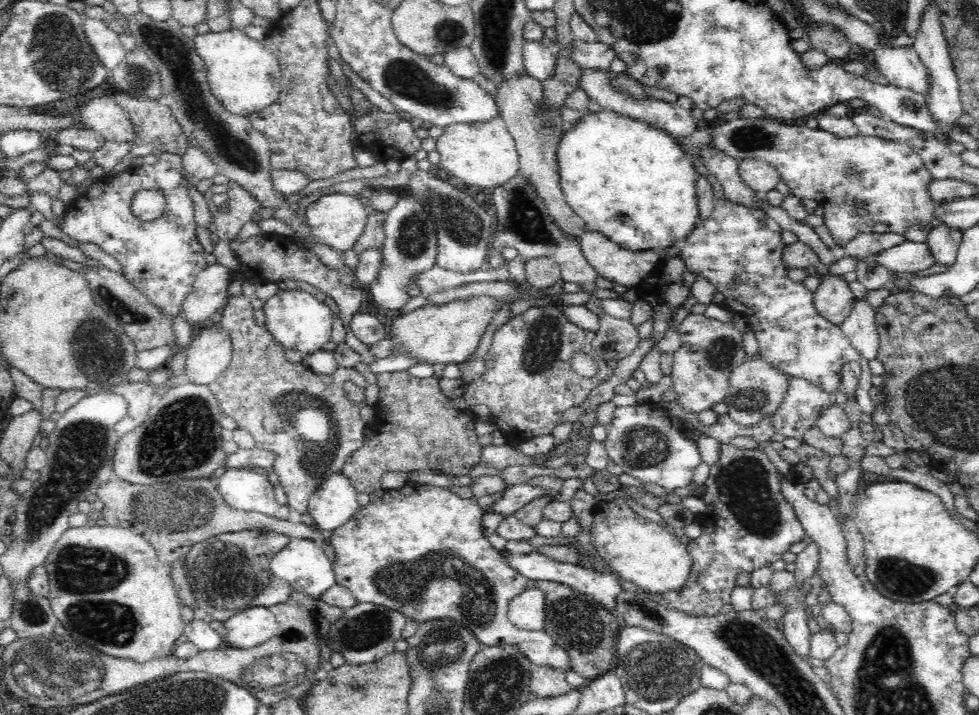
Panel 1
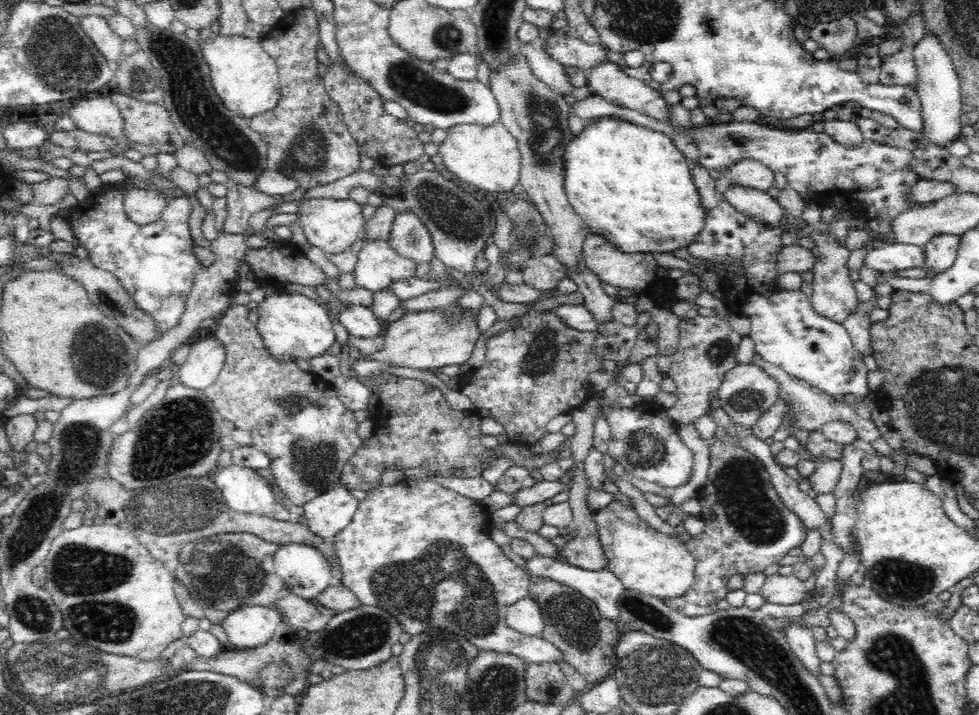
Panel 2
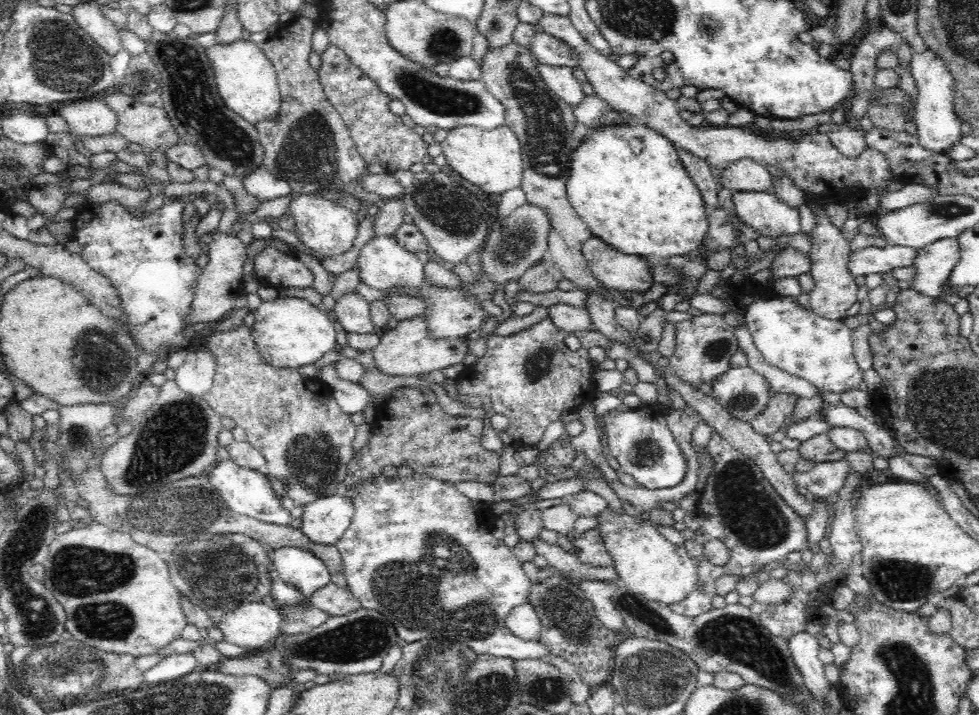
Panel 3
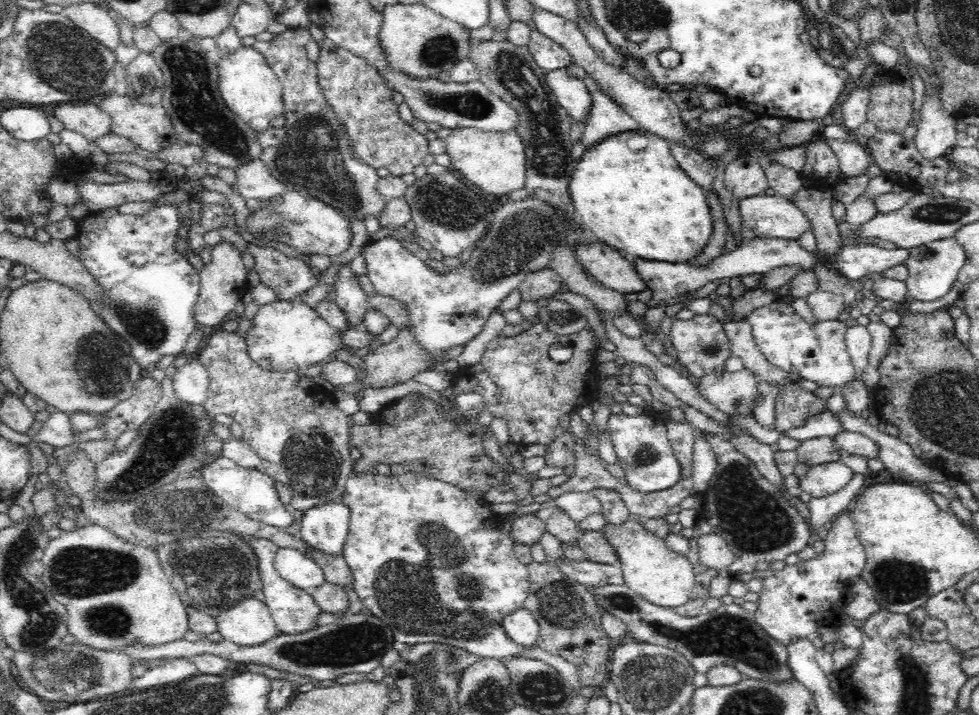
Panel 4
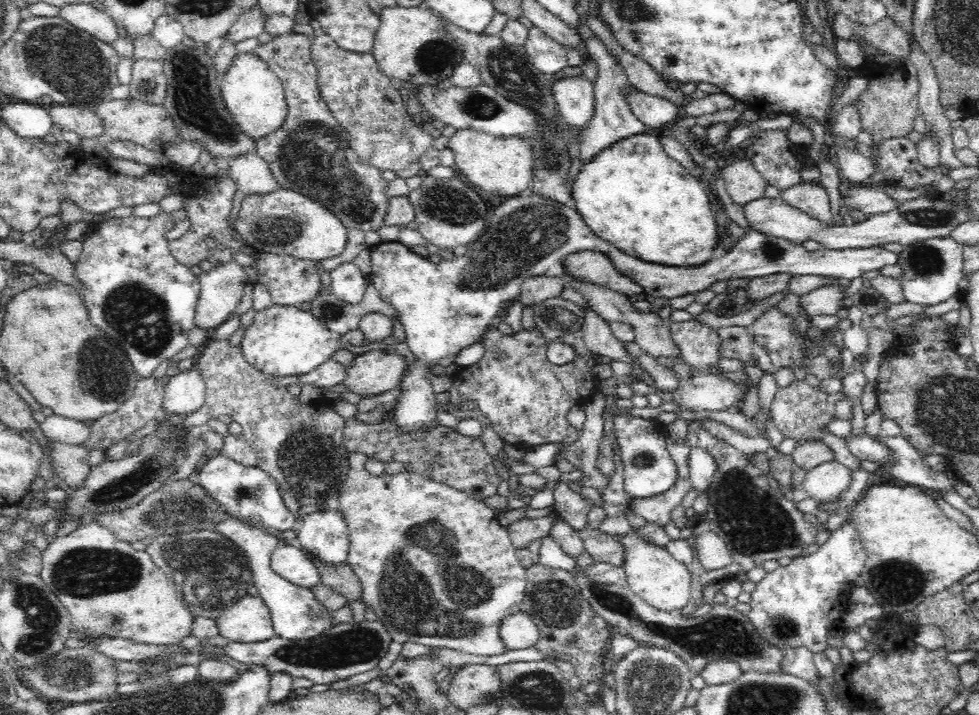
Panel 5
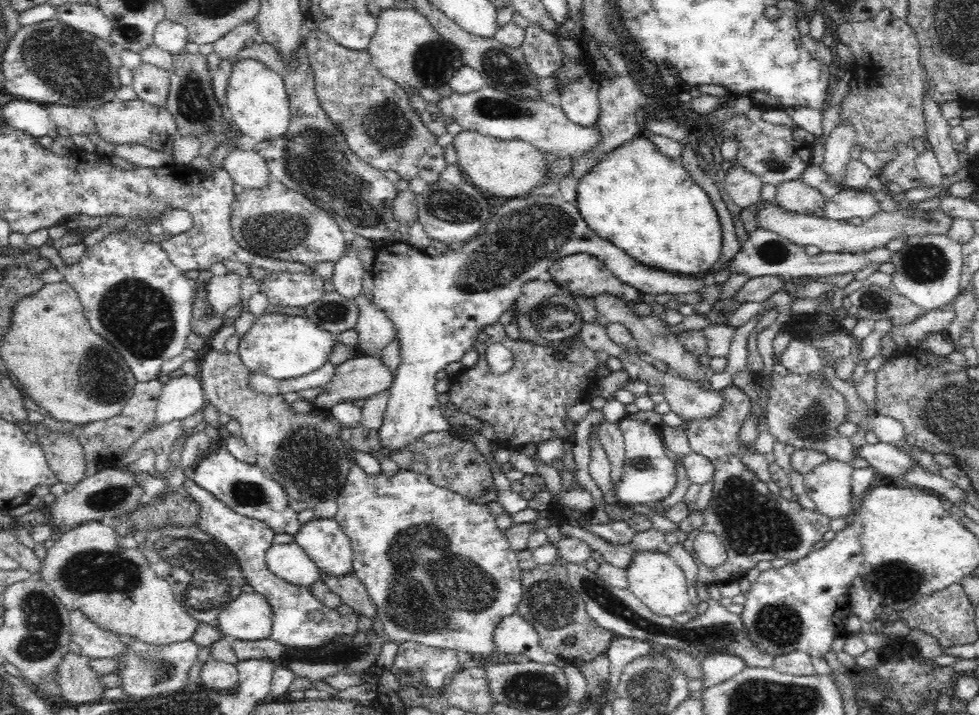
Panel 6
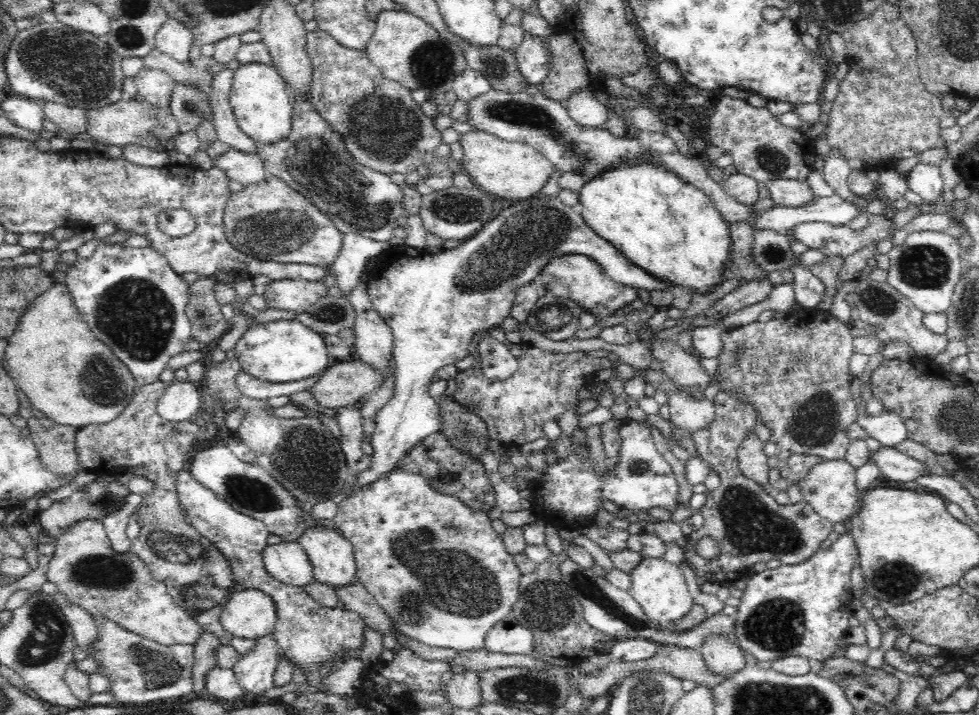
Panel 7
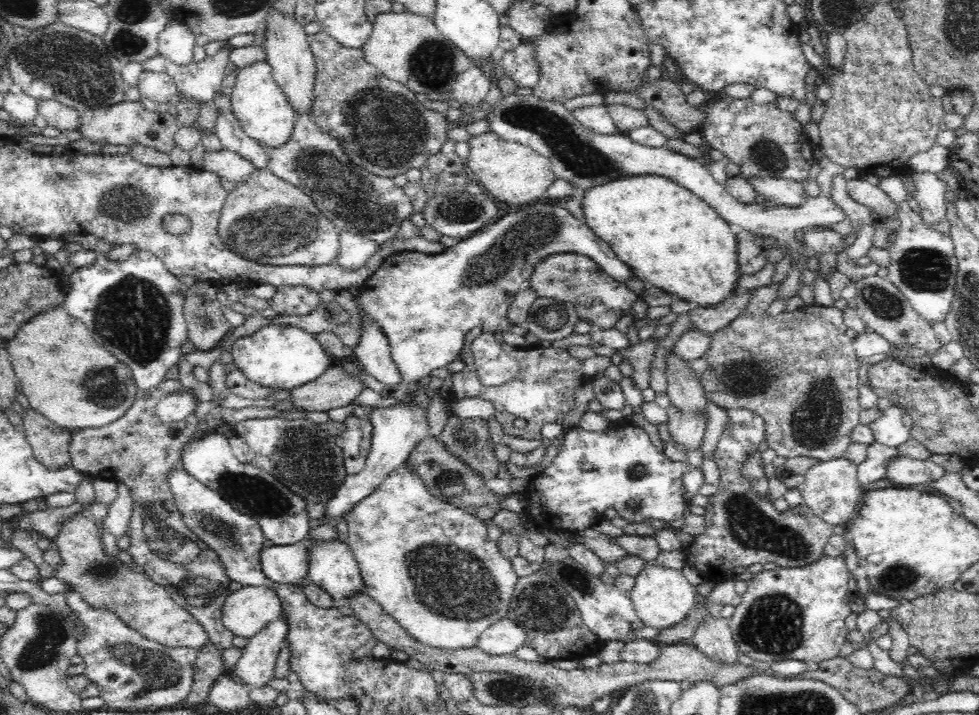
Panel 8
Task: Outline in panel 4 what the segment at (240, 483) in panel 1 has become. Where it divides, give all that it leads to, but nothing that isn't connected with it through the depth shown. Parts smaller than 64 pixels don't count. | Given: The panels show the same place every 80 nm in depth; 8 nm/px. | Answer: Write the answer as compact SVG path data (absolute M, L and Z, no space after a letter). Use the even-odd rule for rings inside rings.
M224 456L216 458L212 463L205 464L201 468L202 480L211 492L216 493L231 509L245 514L259 522L269 526L276 526L278 529L286 529L296 521L294 517L285 510L284 504L279 501L274 483L276 480L265 472L256 469L241 467Z

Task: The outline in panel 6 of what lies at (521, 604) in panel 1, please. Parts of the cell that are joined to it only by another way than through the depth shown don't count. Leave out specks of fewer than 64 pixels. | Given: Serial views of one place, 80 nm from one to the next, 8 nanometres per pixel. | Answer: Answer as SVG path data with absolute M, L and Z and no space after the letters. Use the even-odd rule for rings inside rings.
M518 613L504 617L494 630L494 648L496 653L525 654L532 661L562 665L561 658L555 658L540 648L539 631Z

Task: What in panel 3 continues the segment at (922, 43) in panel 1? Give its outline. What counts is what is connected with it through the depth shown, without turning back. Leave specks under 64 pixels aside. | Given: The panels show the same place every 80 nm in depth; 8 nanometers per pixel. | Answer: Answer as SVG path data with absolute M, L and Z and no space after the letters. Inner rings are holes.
M926 49L922 53L913 53L911 59L911 73L917 84L918 96L915 106L915 123L917 124L917 137L922 147L942 153L951 152L959 144L962 138L960 125L963 120L954 112L953 99L953 78L947 72L946 64L939 56Z

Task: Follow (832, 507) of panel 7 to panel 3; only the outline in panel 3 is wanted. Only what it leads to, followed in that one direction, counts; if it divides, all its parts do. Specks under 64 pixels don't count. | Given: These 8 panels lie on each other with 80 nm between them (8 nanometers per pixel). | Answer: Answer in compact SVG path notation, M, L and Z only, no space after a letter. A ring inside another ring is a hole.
M844 458L832 462L819 462L807 472L792 471L793 481L798 486L804 486L816 498L834 496L843 487L850 463Z

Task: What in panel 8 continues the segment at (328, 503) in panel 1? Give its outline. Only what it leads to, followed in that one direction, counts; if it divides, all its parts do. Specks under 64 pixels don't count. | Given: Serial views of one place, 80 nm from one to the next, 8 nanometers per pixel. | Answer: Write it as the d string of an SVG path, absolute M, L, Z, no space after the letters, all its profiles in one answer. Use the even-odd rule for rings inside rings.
M339 538L307 545L307 557L308 579L330 594L335 604L348 601L354 593L363 591L358 561L350 547Z

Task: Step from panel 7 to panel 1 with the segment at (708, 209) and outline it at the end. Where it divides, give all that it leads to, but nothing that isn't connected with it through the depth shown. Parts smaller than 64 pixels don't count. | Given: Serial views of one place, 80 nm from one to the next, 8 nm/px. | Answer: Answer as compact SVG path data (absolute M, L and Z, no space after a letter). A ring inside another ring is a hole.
M602 109L598 112L589 112L585 115L582 114L577 124L573 127L569 126L568 132L561 138L560 145L557 148L557 165L559 174L561 175L561 189L568 206L586 223L587 229L602 233L604 236L610 238L611 242L614 242L615 245L622 247L624 250L638 252L652 250L656 247L666 248L674 247L676 244L681 245L681 243L688 239L689 234L693 232L694 228L696 228L696 224L700 222L696 186L697 172L694 169L691 155L686 153L669 134L652 128L641 120L618 115L614 111L608 111L607 109Z

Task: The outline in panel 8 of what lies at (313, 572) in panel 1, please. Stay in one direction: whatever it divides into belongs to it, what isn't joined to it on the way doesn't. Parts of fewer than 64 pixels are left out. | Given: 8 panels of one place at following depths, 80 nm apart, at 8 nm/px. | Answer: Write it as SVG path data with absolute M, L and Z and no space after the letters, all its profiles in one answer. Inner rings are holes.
M301 540L293 545L272 545L261 550L260 562L266 577L278 584L300 582L309 573L307 542Z

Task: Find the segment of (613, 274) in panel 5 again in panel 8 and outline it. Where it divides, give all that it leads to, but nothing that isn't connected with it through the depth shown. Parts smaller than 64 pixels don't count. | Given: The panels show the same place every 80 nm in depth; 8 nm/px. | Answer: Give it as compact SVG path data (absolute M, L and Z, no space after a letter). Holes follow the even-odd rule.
M552 254L543 259L535 268L531 278L523 284L522 290L531 288L539 298L552 298L560 302L574 304L580 320L604 330L614 328L615 324L639 299L625 283L618 282L602 271L592 258L584 254Z

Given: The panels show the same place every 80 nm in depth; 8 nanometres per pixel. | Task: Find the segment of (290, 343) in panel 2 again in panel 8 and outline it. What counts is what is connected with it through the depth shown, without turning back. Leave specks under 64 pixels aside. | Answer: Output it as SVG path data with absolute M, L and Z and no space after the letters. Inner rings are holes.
M264 326L251 336L240 337L232 345L231 353L237 369L264 389L294 390L318 380L335 359L308 332L296 326Z

